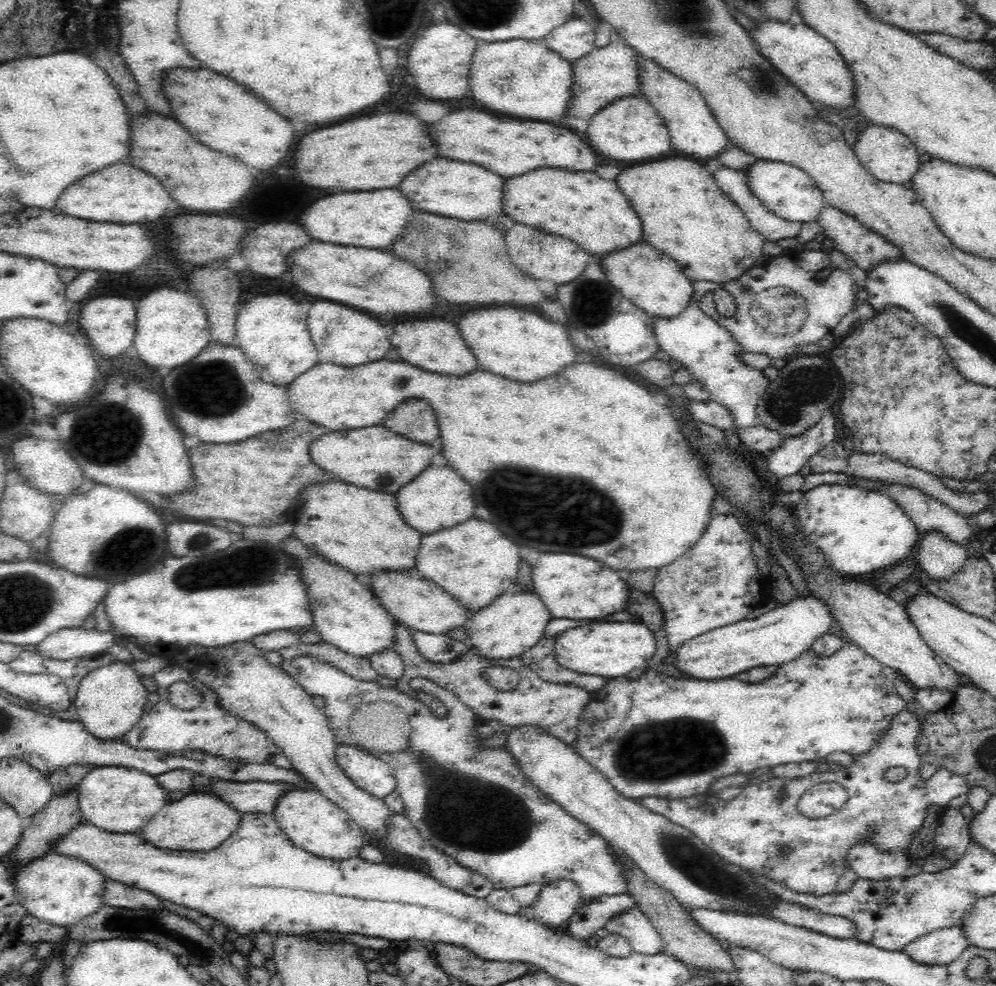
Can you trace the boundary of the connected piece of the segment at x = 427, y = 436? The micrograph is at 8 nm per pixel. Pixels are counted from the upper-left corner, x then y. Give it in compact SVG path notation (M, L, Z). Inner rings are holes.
M408 400L398 404L388 414L384 426L410 440L432 444L438 436L438 424L434 410L424 400Z

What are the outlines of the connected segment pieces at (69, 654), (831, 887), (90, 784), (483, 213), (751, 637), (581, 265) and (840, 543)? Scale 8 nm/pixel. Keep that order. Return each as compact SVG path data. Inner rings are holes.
M61 628L37 645L38 655L56 660L77 659L104 653L116 643L112 630Z
M908 709L902 710L894 716L894 724L880 744L864 756L853 757L853 764L848 767L832 766L828 772L813 772L802 779L774 776L768 782L757 780L729 801L721 800L713 793L686 799L650 797L638 801L648 810L666 817L670 823L694 833L730 864L751 870L753 874L765 872L766 876L796 893L818 897L832 895L837 893L837 881L849 865L846 854L850 846L867 838L882 852L908 850L932 806L946 810L952 799L970 790L964 777L946 768L936 771L933 781L920 777L922 760L916 746L918 734L920 721ZM894 766L902 766L907 771L907 778L902 783L884 779L884 772ZM826 782L836 782L847 791L848 800L842 808L820 819L800 814L796 809L798 800L816 784Z
M94 767L77 786L82 817L108 832L138 833L168 803L166 792L154 776L132 768Z
M430 160L430 164L414 170L398 186L404 196L412 202L414 210L424 210L440 216L458 220L486 220L490 216L502 214L502 186L504 178L478 166L456 160Z
M812 594L805 597L799 596L786 604L777 604L774 609L756 618L738 620L738 622L714 628L714 630L686 640L674 656L674 665L683 674L688 674L690 678L698 680L724 679L757 666L772 664L776 667L779 664L790 662L790 660L796 660L802 652L812 648L812 644L816 642L816 639L820 638L822 634L826 634L834 623L834 615L830 613L830 609L826 607L826 603L822 599L818 599Z
M522 223L508 230L504 234L504 240L508 246L508 256L514 260L514 266L518 266L522 272L526 272L528 276L536 280L551 281L557 285L577 280L590 261L599 260L590 253L586 254L586 251L582 250L578 244L574 244L572 240L551 235Z
M821 484L802 492L802 498L795 505L797 528L801 528L805 540L822 551L827 557L829 568L838 574L868 576L898 561L906 560L914 553L921 538L914 521L890 496L876 490L868 490L846 484Z

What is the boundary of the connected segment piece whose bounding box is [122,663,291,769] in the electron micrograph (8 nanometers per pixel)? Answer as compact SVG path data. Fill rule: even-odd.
M171 663L152 675L152 680L157 684L159 701L150 706L148 712L141 714L140 720L122 736L122 741L133 748L159 751L201 751L212 756L224 758L226 761L238 761L242 764L272 764L278 768L290 769L290 760L270 737L254 724L242 720L218 705L218 696L202 686L204 696L200 706L190 710L181 710L172 705L168 700L169 686L177 680L194 683L190 671L177 668Z

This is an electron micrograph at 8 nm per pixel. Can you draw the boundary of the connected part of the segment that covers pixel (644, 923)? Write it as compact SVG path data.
M638 907L618 912L606 922L605 927L610 933L623 936L633 952L643 955L664 953L660 933L654 929L650 919Z

